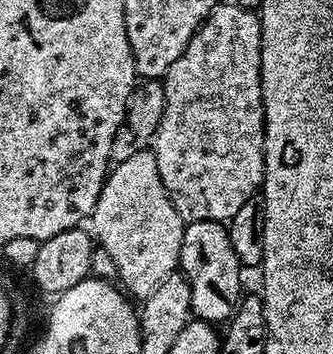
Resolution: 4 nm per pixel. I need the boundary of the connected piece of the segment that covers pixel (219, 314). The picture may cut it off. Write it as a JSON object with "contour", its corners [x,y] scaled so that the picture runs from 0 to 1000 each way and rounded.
{"contour":[[[634,619],[565,627],[550,653],[550,686],[538,709],[538,760],[574,811],[580,895],[631,912],[685,910],[730,836],[730,751],[718,720],[706,720],[706,698],[694,698],[685,633]]]}

